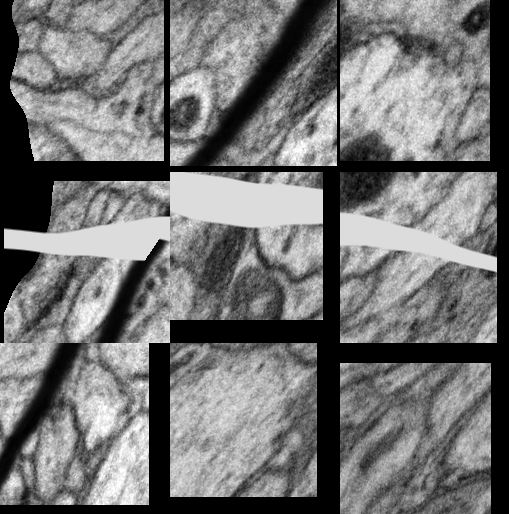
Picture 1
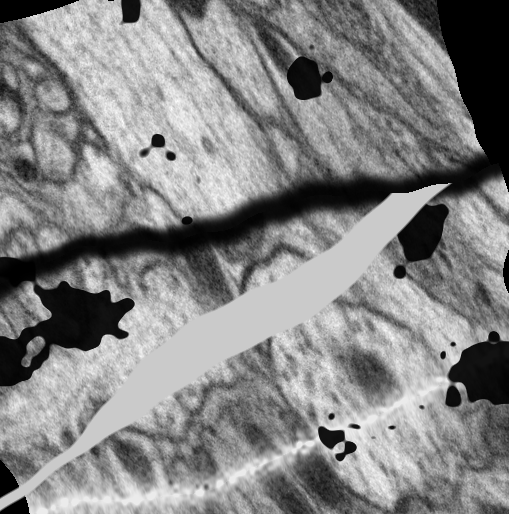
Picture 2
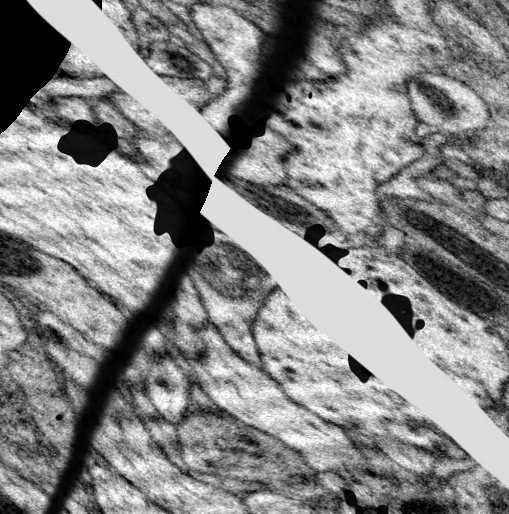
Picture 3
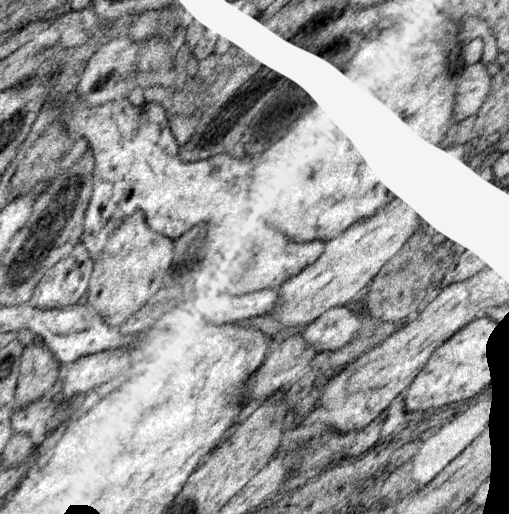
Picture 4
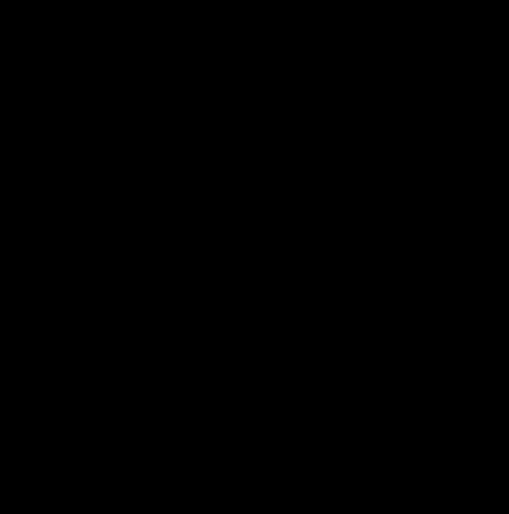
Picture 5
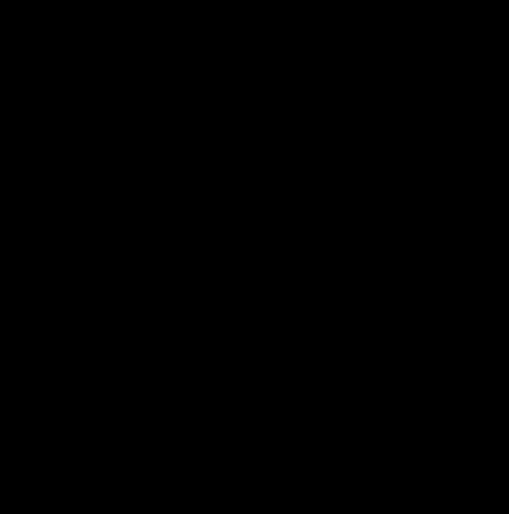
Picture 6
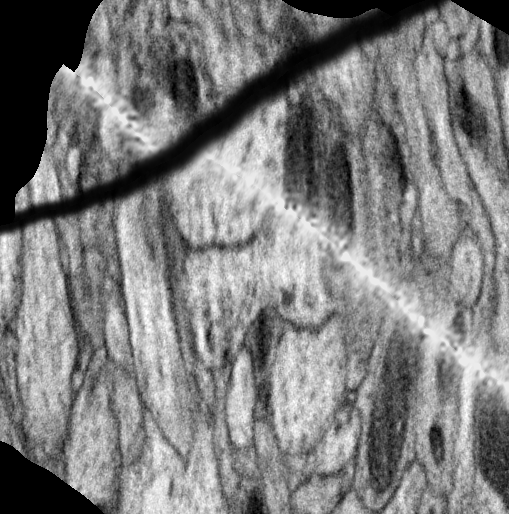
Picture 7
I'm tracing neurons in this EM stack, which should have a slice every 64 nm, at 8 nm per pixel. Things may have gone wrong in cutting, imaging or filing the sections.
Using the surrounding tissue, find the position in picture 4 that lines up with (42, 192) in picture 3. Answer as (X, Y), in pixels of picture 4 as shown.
(114, 480)

